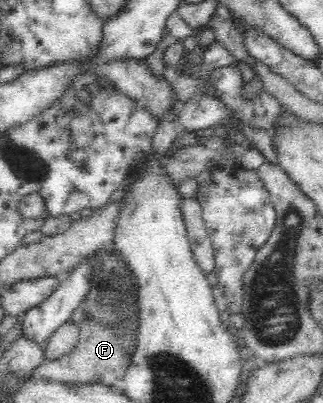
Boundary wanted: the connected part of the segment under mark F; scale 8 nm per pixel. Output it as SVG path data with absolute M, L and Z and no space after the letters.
M120 261L119 269L111 275L110 281L100 288L98 303L110 307L115 312L114 322L106 322L96 314L86 313L85 319L79 325L79 338L76 347L66 355L46 364L35 367L31 372L34 377L43 377L60 382L102 382L105 385L121 384L127 367L130 365L134 350L137 348L139 330L140 305L136 281L133 281L132 270L128 269L126 261Z

